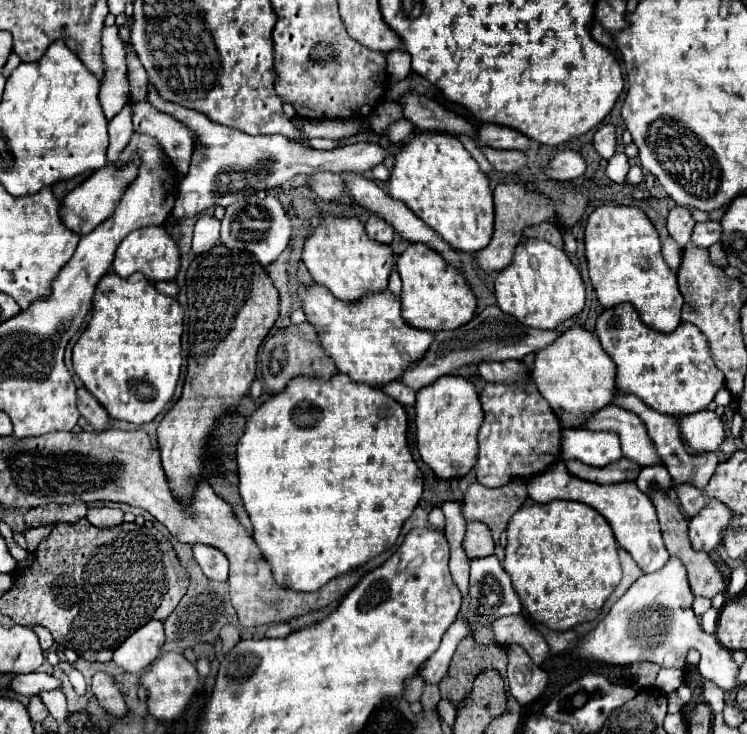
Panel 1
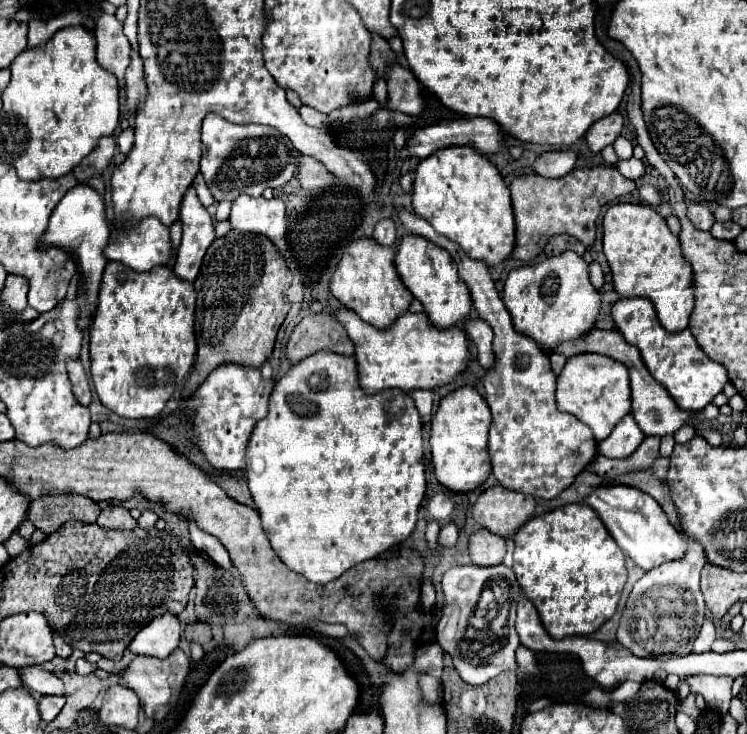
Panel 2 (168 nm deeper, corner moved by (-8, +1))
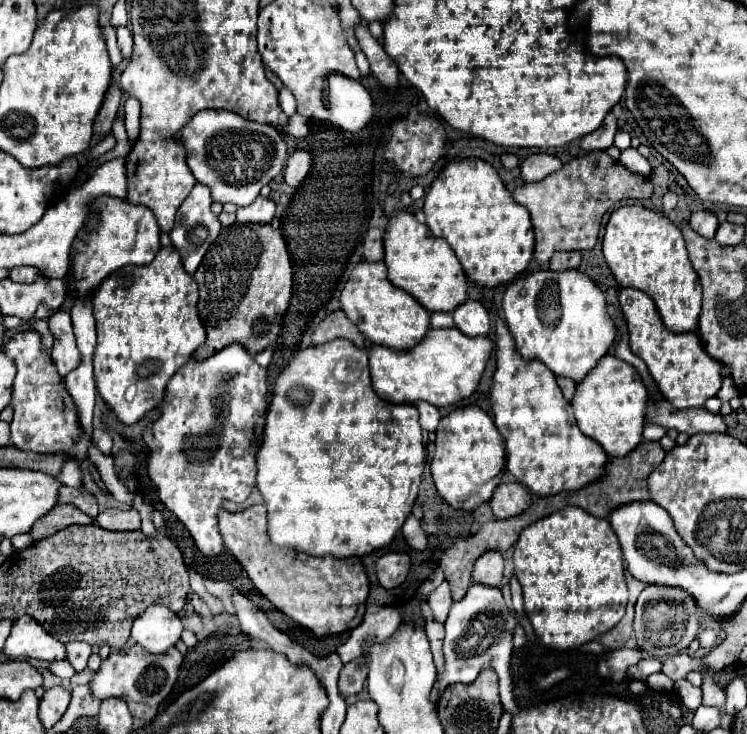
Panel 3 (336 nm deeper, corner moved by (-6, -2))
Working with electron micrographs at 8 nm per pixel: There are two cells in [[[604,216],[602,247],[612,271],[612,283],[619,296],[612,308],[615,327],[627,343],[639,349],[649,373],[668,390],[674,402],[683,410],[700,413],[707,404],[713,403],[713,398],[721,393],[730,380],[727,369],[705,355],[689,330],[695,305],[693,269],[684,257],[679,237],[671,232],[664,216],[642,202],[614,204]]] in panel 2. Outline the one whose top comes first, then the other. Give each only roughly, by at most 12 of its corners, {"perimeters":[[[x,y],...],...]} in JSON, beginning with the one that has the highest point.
{"perimeters":[[[610,206],[602,247],[619,297],[687,329],[693,269],[665,217]],[[619,297],[612,317],[683,410],[730,383],[689,327],[663,328],[651,300]]]}

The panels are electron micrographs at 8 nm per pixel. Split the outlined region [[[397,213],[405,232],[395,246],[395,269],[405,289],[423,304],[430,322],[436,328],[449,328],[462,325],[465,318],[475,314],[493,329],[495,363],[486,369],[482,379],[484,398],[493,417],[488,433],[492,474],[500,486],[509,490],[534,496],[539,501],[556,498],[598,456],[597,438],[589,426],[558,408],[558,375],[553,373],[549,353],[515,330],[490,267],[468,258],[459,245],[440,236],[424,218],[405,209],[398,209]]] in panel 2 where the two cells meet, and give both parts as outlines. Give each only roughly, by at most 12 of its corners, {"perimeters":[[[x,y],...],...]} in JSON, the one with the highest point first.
{"perimeters":[[[424,218],[405,232],[451,254],[493,329],[482,379],[500,486],[556,498],[598,456],[558,408],[549,353],[515,330],[490,267]],[[404,232],[398,278],[436,328],[474,314],[449,252]]]}

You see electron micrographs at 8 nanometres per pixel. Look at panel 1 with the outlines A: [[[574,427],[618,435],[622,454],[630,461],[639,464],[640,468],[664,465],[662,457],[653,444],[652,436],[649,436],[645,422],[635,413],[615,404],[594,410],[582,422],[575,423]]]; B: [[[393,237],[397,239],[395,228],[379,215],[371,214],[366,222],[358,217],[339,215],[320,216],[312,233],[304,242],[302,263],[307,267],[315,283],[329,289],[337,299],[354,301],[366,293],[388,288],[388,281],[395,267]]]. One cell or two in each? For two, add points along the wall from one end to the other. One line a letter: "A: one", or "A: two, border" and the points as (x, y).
A: one
B: two, border (364, 222), (365, 232), (370, 238), (392, 245)

